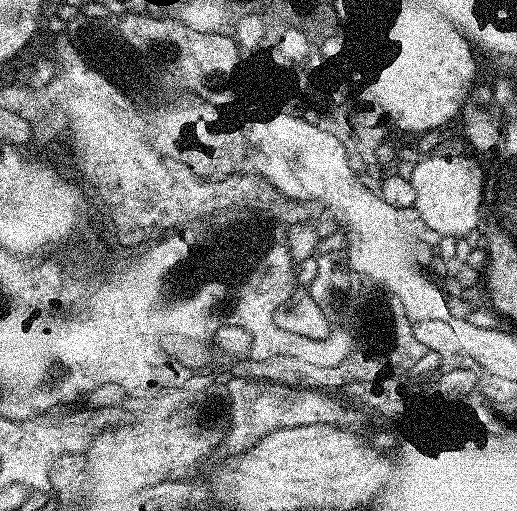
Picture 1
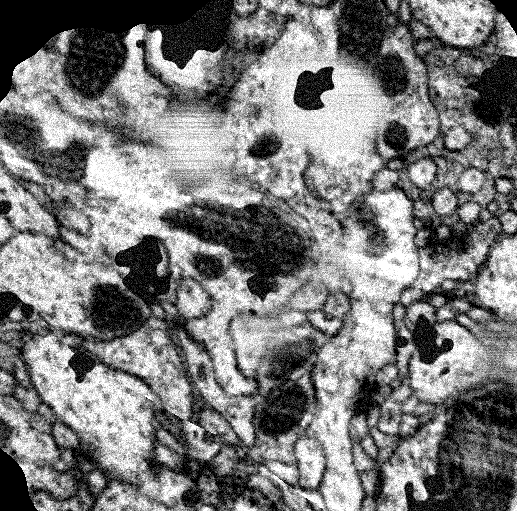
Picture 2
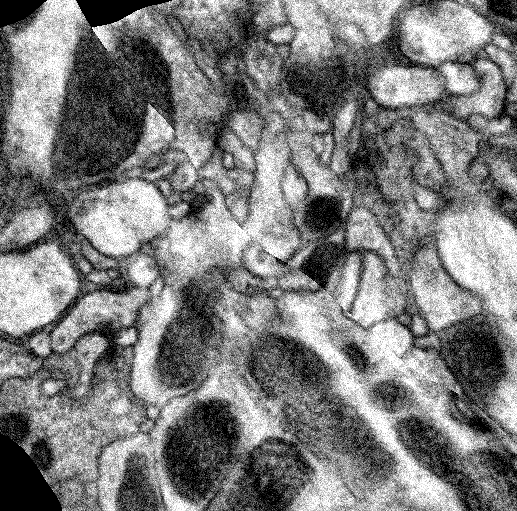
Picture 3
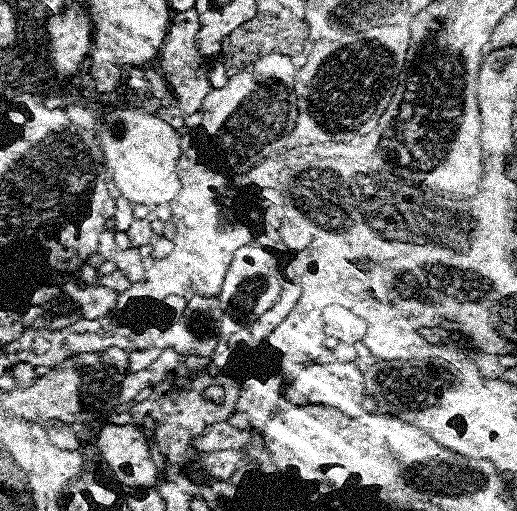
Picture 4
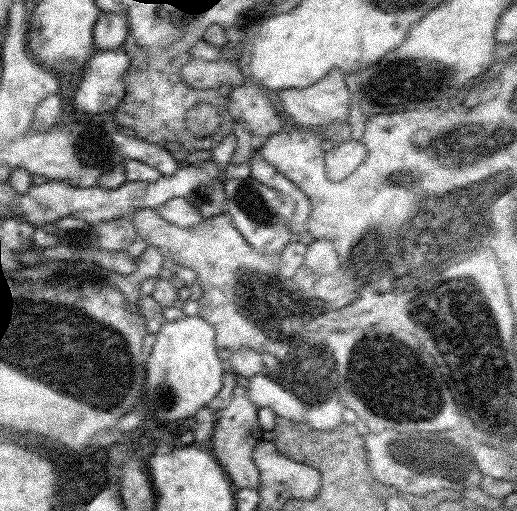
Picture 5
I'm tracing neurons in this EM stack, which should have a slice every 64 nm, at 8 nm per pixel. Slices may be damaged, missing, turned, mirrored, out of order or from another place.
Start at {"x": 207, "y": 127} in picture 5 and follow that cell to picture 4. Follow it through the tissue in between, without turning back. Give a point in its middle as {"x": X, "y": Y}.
{"x": 217, "y": 395}

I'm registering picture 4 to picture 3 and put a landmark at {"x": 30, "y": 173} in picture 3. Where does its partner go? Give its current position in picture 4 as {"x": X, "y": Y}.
{"x": 60, "y": 98}

